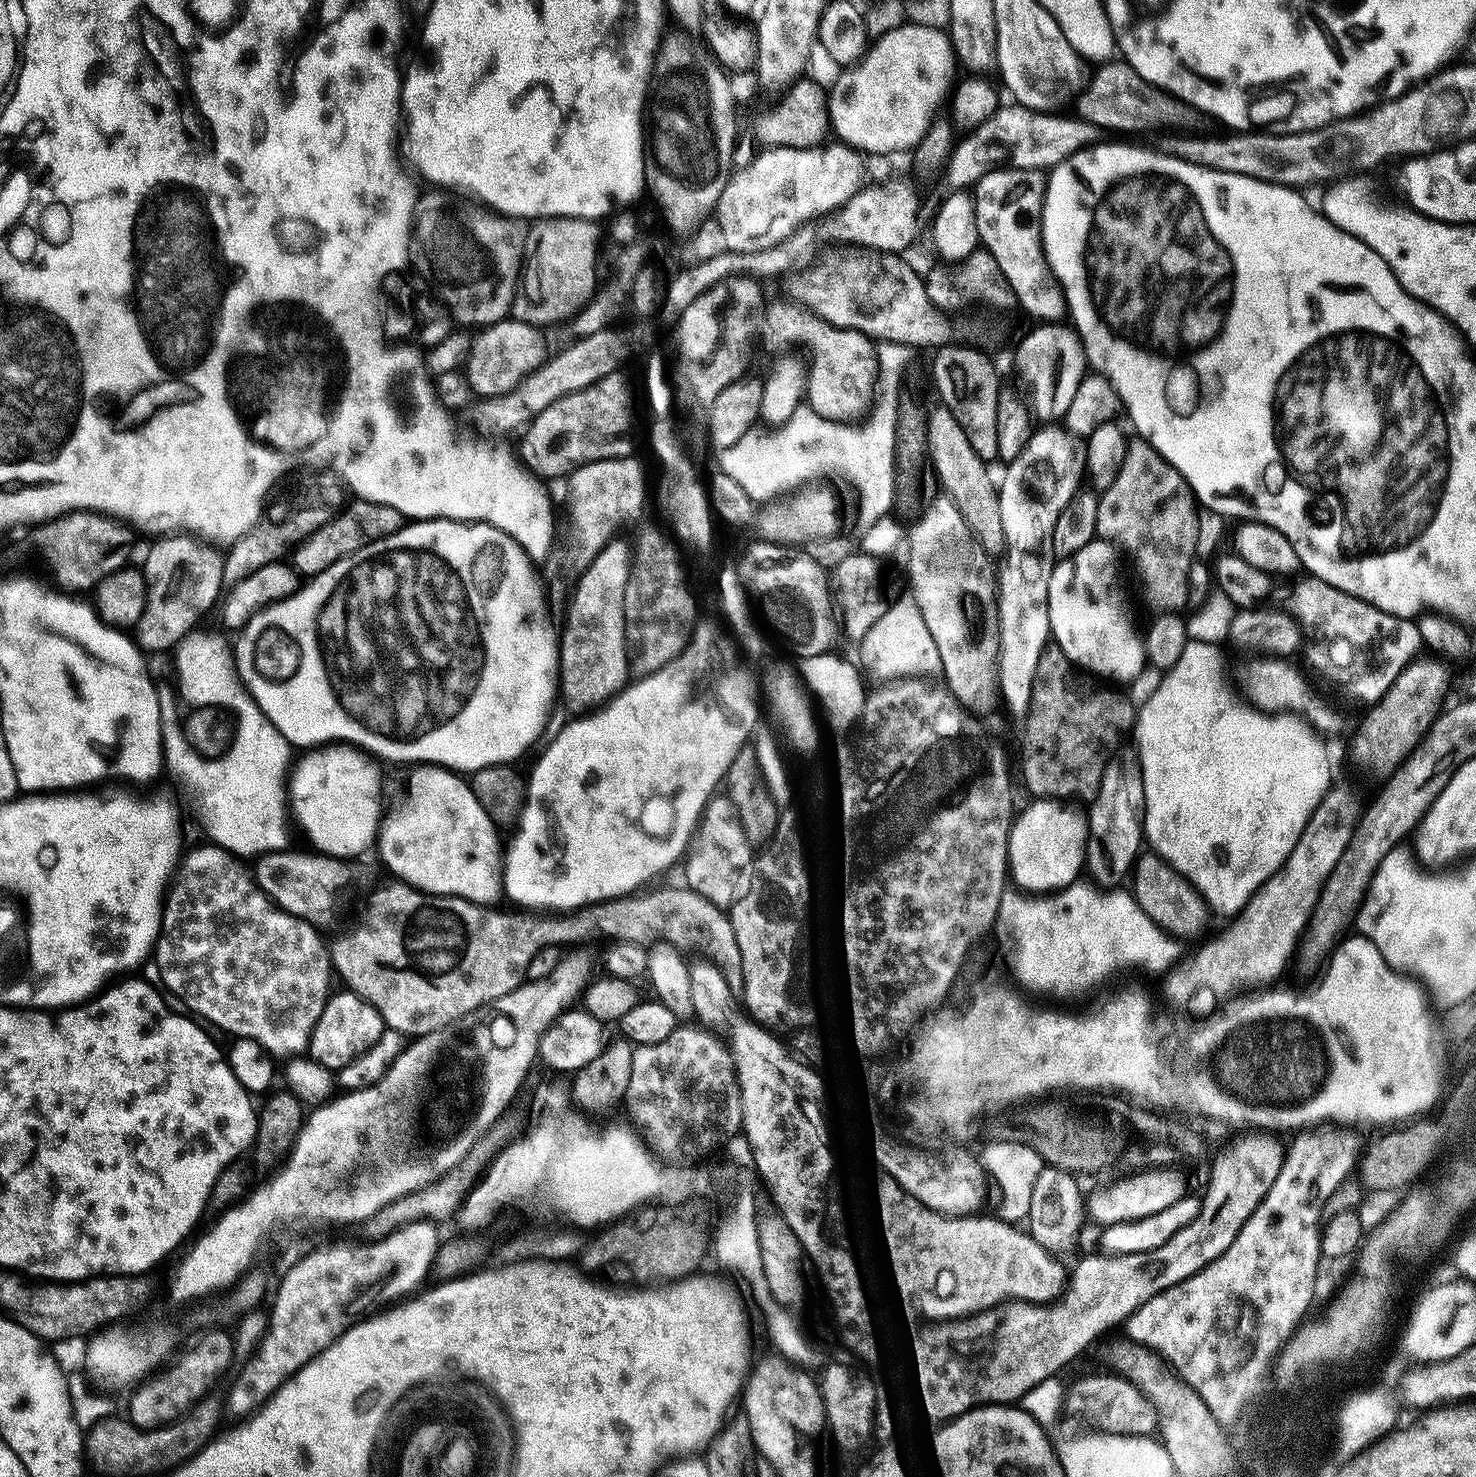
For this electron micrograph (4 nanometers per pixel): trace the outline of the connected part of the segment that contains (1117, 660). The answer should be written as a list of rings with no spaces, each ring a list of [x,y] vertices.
[[[1095,538],[1068,559],[1059,561],[1052,569],[1049,584],[1051,639],[1055,647],[1063,650],[1073,665],[1089,668],[1089,673],[1112,682],[1132,680],[1146,667],[1145,641],[1141,633],[1136,633],[1124,605],[1116,577],[1116,556],[1113,545]]]

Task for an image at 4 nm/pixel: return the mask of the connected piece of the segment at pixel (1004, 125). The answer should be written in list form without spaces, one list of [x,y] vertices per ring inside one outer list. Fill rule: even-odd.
[[[1017,104],[1001,105],[996,112],[974,128],[976,136],[969,134],[972,140],[984,140],[992,148],[1012,148],[1009,152],[1009,163],[1015,168],[1050,170],[1059,165],[1065,158],[1072,156],[1084,147],[1097,143],[1102,130],[1096,124],[1087,123],[1077,116],[1054,116],[1047,111],[1022,107]]]

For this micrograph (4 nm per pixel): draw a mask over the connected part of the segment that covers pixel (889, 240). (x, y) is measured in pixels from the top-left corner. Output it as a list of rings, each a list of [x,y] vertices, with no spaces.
[[[894,178],[886,181],[885,184],[863,185],[856,195],[852,196],[852,198],[850,198],[842,207],[838,208],[837,211],[838,216],[836,216],[836,218],[842,218],[842,224],[840,224],[840,228],[834,228],[834,236],[840,236],[840,244],[844,246],[848,246],[849,244],[860,244],[856,246],[861,246],[863,249],[871,251],[895,252],[900,254],[906,251],[904,249],[913,244],[920,232],[920,198],[918,196],[918,188],[915,182],[910,178]]]

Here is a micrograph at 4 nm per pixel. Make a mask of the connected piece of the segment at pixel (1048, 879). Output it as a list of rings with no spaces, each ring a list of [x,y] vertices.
[[[1044,798],[1041,802],[1040,808],[1036,804],[1032,804],[1024,813],[1015,817],[1012,826],[1012,836],[1008,839],[1008,858],[1010,861],[1010,876],[1013,881],[1017,880],[1022,887],[1025,888],[1023,891],[1028,894],[1055,894],[1069,885],[1077,883],[1081,879],[1080,871],[1084,868],[1084,851],[1088,848],[1088,824],[1084,821],[1084,816],[1080,812],[1075,812],[1075,807],[1069,806],[1067,803],[1061,802],[1055,798]]]

